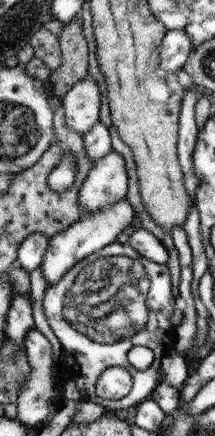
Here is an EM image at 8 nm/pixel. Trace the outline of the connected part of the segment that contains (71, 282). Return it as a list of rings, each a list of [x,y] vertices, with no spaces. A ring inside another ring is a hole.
[[[114,242],[78,261],[58,282],[48,284],[42,296],[42,303],[46,321],[61,343],[63,363],[67,369],[68,378],[76,384],[76,396],[83,401],[96,404],[101,410],[126,410],[152,397],[161,380],[161,361],[166,351],[173,349],[176,343],[176,327],[170,322],[170,317],[174,309],[180,305],[180,301],[174,298],[172,279],[170,279],[167,264],[150,261],[150,258],[138,252],[127,242]],[[136,345],[148,347],[154,352],[153,362],[146,370],[136,369],[128,361],[128,351]],[[109,367],[122,367],[133,377],[133,387],[126,398],[106,400],[96,396],[96,382],[101,373]]]

